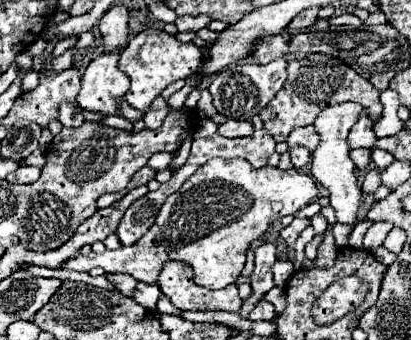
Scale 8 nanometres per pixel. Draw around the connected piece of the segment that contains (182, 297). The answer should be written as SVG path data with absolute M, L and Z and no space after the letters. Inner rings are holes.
M167 261L157 279L159 289L169 301L187 311L233 311L241 309L241 299L237 293L237 285L229 285L225 289L213 291L209 287L201 287L195 283L193 267L183 261Z

